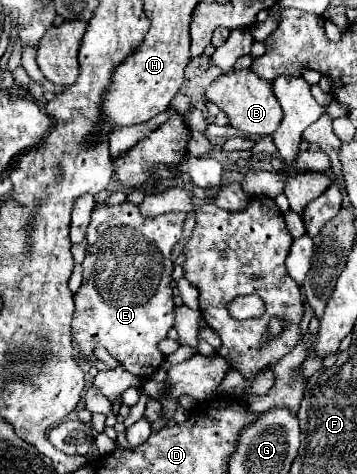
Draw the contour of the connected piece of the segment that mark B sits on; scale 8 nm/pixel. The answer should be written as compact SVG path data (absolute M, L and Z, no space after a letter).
M231 70L221 74L205 88L205 98L217 104L229 118L229 124L245 134L267 136L277 130L281 124L281 106L277 106L277 98L273 94L273 82L259 78L253 70Z

